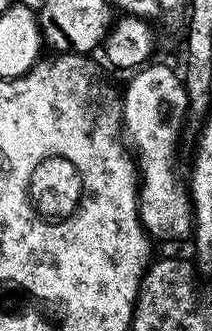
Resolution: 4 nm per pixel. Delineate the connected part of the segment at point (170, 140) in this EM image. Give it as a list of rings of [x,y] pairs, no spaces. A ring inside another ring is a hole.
[[[147,64],[135,72],[136,77],[129,83],[126,93],[122,95],[122,133],[125,142],[132,148],[140,174],[140,188],[138,191],[140,222],[151,238],[180,239],[193,230],[192,201],[185,182],[178,177],[176,171],[176,147],[180,131],[187,118],[189,104],[186,88],[181,76],[166,65]],[[158,115],[174,115],[174,121],[160,121]]]

